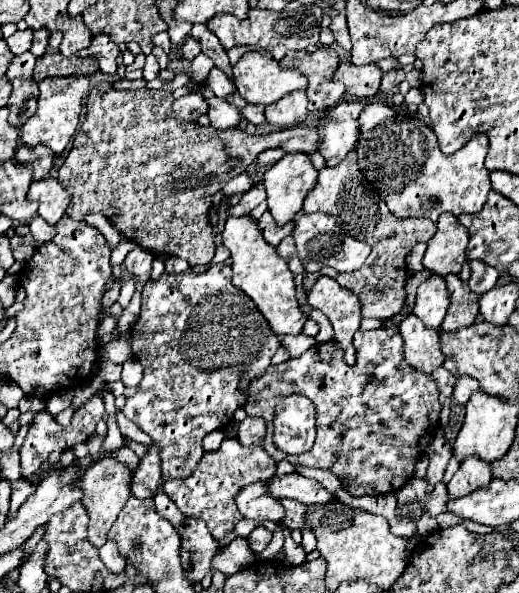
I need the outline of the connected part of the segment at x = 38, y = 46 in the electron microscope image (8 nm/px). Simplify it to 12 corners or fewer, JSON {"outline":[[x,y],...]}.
{"outline":[[44,28],[34,32],[30,52],[44,56],[50,32]]}

